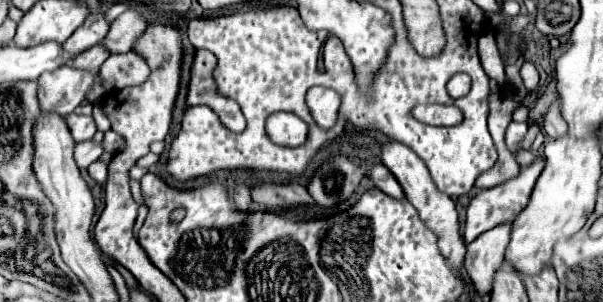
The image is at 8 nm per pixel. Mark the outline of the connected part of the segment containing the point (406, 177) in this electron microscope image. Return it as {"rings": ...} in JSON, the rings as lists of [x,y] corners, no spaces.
{"rings":[[[390,142],[382,148],[382,164],[396,176],[398,184],[404,190],[406,200],[418,210],[422,222],[436,232],[438,236],[438,248],[440,254],[446,258],[446,264],[454,268],[454,272],[462,278],[462,268],[464,268],[464,254],[466,254],[466,244],[464,238],[460,234],[460,224],[458,224],[458,212],[456,206],[452,202],[452,198],[448,194],[440,194],[440,190],[436,190],[436,184],[432,182],[428,168],[424,162],[420,162],[420,158],[404,144],[400,142]]]}

